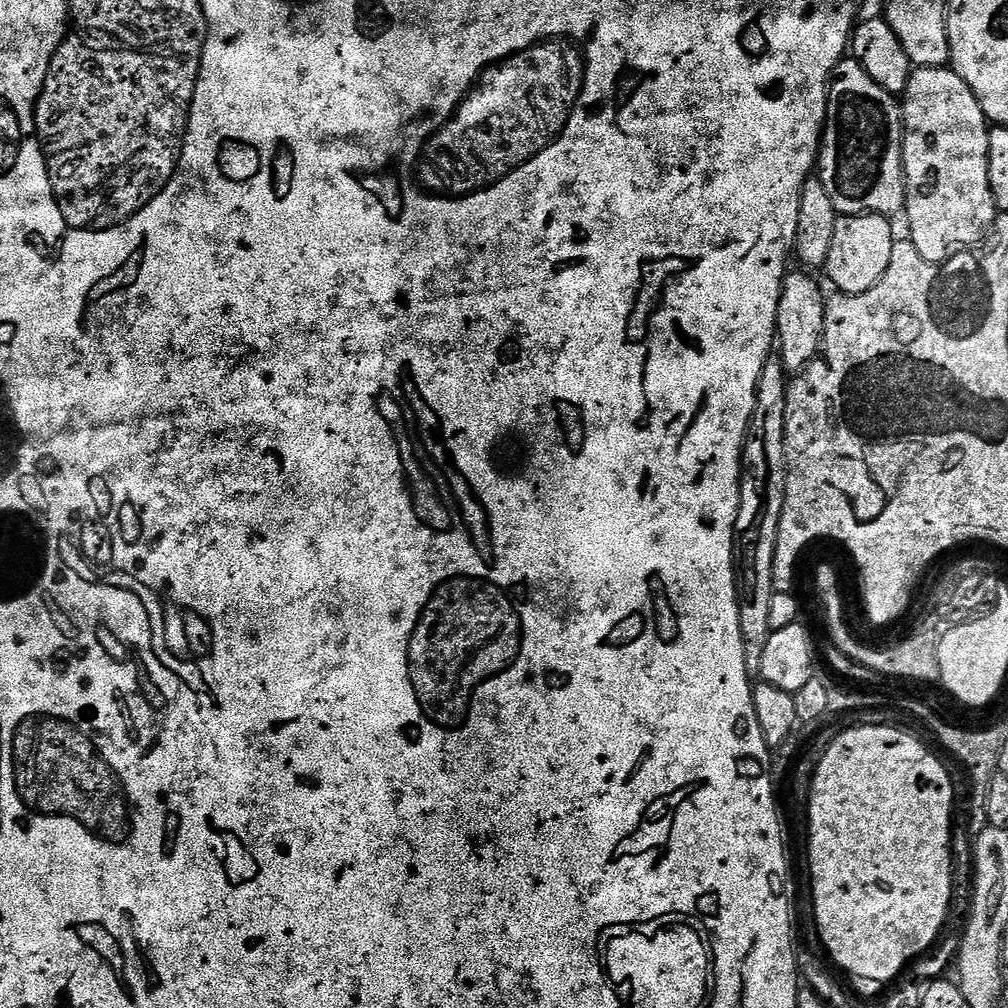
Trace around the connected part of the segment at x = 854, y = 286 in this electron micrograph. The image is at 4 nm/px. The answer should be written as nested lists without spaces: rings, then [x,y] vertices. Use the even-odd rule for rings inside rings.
[[[865,214],[841,215],[834,226],[834,238],[830,245],[826,273],[832,279],[833,289],[846,294],[862,294],[870,290],[886,274],[890,266],[890,254],[894,243],[889,217]]]

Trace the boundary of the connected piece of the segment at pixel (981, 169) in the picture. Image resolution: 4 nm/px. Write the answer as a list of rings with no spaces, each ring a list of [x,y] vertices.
[[[917,67],[908,80],[906,90],[902,94],[902,111],[904,113],[904,182],[906,185],[906,232],[916,232],[916,244],[920,244],[920,252],[928,256],[928,260],[940,260],[952,244],[964,244],[964,240],[976,240],[980,232],[988,232],[988,227],[995,224],[998,209],[994,202],[994,194],[990,190],[990,178],[988,177],[988,133],[990,125],[985,120],[982,110],[978,106],[976,96],[962,82],[962,78],[957,72],[953,72],[951,67],[942,68],[922,68]]]

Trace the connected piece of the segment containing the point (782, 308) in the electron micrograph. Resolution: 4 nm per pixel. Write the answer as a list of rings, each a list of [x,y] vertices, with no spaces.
[[[808,270],[789,271],[784,277],[782,294],[778,302],[776,335],[778,337],[778,355],[789,374],[799,374],[804,367],[820,356],[820,343],[824,337],[826,322],[826,292],[820,289],[813,273]]]

